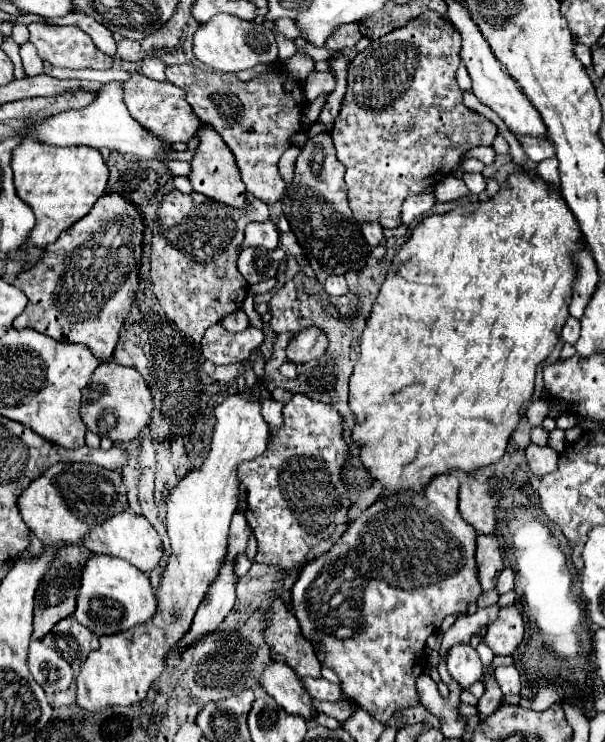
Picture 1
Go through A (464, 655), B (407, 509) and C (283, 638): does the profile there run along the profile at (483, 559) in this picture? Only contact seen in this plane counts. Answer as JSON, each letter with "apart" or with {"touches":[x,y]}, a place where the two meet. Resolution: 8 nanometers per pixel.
{"A":"apart","B":{"touches":[476,566]},"C":"apart"}

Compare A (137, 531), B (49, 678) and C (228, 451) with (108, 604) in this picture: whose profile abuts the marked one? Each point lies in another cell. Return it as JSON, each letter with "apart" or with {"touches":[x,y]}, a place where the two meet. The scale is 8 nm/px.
{"A":{"touches":[122,559]},"B":"apart","C":{"touches":[136,624]}}

